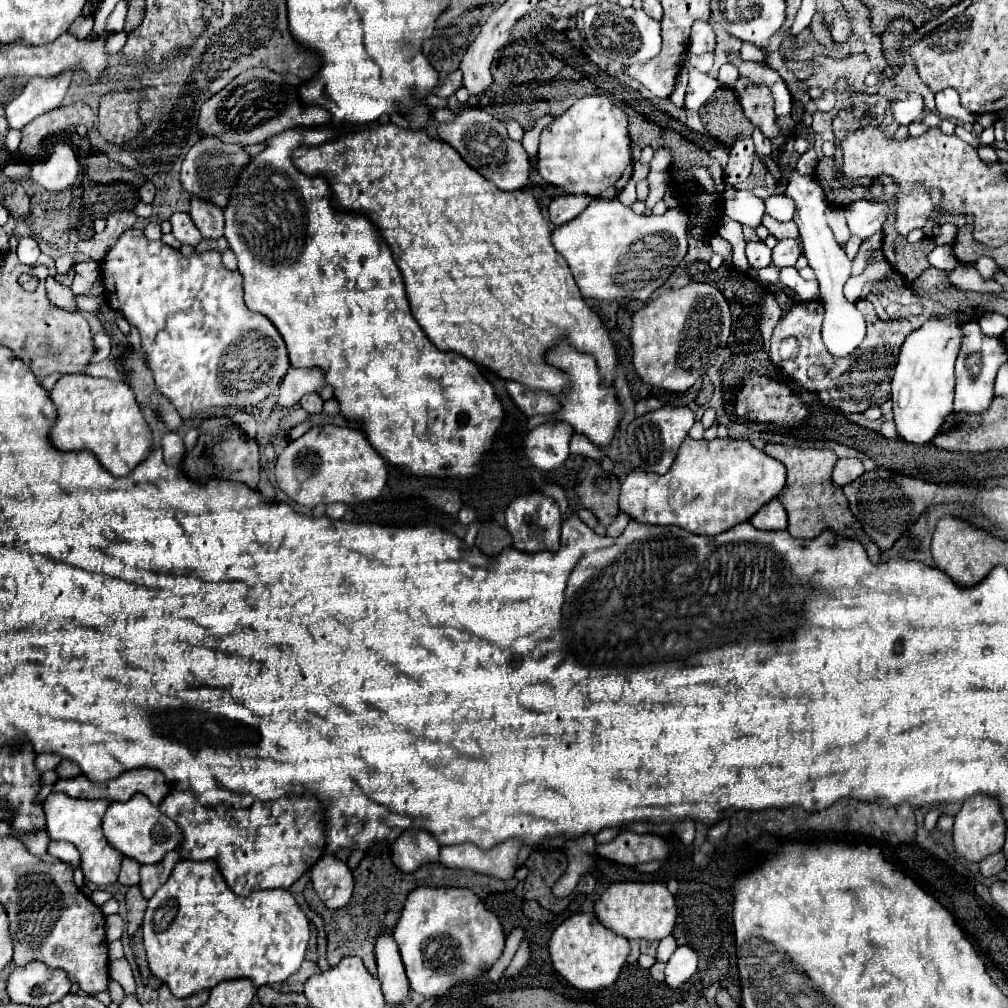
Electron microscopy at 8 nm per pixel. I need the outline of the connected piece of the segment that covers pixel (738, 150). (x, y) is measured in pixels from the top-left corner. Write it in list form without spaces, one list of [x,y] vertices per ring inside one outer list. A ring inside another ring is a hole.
[[[743,138],[743,140],[737,140],[731,148],[731,154],[729,154],[729,164],[725,168],[725,184],[729,186],[735,186],[735,184],[741,184],[747,180],[747,176],[751,174],[751,168],[753,168],[753,158],[755,158],[755,148],[753,148],[753,140],[751,138]]]

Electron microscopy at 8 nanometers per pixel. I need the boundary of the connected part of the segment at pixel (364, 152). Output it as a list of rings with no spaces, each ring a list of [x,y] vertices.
[[[383,124],[383,126],[369,126],[363,128],[359,132],[347,132],[341,134],[337,138],[333,138],[333,142],[323,142],[321,146],[303,146],[299,150],[295,150],[293,154],[295,166],[299,172],[303,172],[305,176],[323,176],[329,186],[331,186],[331,194],[333,194],[333,208],[339,212],[357,212],[357,214],[365,214],[367,218],[371,218],[371,222],[381,230],[381,236],[385,238],[385,242],[391,246],[391,254],[403,274],[403,282],[405,282],[405,290],[407,290],[407,300],[413,312],[413,318],[419,322],[419,326],[423,328],[423,332],[429,336],[429,340],[445,352],[455,352],[461,354],[465,358],[469,358],[471,362],[489,368],[491,372],[499,374],[505,380],[515,380],[521,382],[529,388],[535,390],[545,390],[553,396],[561,394],[565,390],[565,374],[561,370],[557,370],[555,366],[549,366],[545,362],[545,352],[557,344],[557,340],[561,340],[561,336],[567,336],[567,340],[581,352],[593,354],[597,360],[597,366],[601,370],[601,374],[605,374],[605,380],[615,380],[615,364],[617,364],[617,354],[613,348],[613,342],[609,338],[609,332],[605,330],[603,322],[599,320],[599,316],[585,304],[585,300],[581,298],[577,284],[567,268],[565,258],[561,258],[561,254],[553,248],[551,244],[551,230],[545,222],[545,218],[541,216],[539,204],[537,200],[525,192],[525,190],[515,190],[515,192],[503,192],[497,186],[493,186],[493,182],[489,182],[487,178],[483,178],[477,170],[473,170],[449,144],[439,142],[437,138],[431,138],[425,130],[415,132],[415,130],[405,130],[399,128],[395,124]]]

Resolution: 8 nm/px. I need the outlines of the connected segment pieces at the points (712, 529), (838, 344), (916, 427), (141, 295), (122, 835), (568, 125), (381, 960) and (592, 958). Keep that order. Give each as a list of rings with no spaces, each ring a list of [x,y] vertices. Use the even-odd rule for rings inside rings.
[[[685,438],[685,442],[681,444],[679,454],[677,454],[677,458],[675,458],[675,462],[673,462],[673,466],[671,466],[671,470],[669,470],[669,474],[659,476],[659,474],[651,474],[651,472],[633,470],[633,472],[625,478],[625,482],[621,484],[621,502],[619,502],[619,508],[621,508],[625,514],[629,514],[633,520],[637,520],[637,522],[645,522],[645,524],[661,524],[661,526],[677,524],[677,526],[681,526],[683,530],[693,532],[693,534],[701,534],[701,536],[717,536],[717,534],[721,534],[721,532],[725,532],[725,530],[729,530],[729,528],[733,528],[733,526],[745,522],[745,520],[749,520],[749,518],[751,518],[763,504],[767,504],[767,502],[771,502],[773,498],[777,498],[777,494],[783,490],[783,486],[785,486],[785,466],[781,466],[781,462],[777,462],[775,458],[769,458],[763,450],[757,450],[757,448],[755,448],[751,442],[747,442],[747,440],[733,440],[733,438],[723,438],[723,440],[721,440],[721,438],[715,438],[715,440],[707,442],[707,440]]]
[[[785,150],[777,152],[777,158],[781,158],[781,166],[787,172],[783,178],[787,180],[787,188],[785,188],[785,196],[789,196],[795,202],[795,224],[799,226],[799,234],[801,234],[801,244],[803,244],[803,254],[809,262],[809,266],[813,268],[817,282],[819,282],[819,302],[825,306],[825,318],[823,318],[823,342],[827,346],[827,350],[833,356],[849,356],[853,350],[857,350],[857,346],[863,342],[865,338],[865,318],[863,314],[857,310],[857,306],[853,302],[847,302],[847,298],[843,296],[843,286],[847,282],[847,278],[851,276],[851,260],[847,258],[845,250],[835,242],[831,228],[825,222],[825,208],[827,208],[827,198],[823,188],[819,186],[815,176],[805,176],[795,172],[789,166],[789,154]]]
[[[933,316],[919,330],[907,336],[901,346],[893,376],[893,420],[901,440],[909,444],[931,442],[945,418],[953,412],[953,366],[961,348],[961,320],[957,316]]]
[[[127,230],[109,248],[101,268],[109,306],[123,312],[127,322],[139,330],[141,346],[149,354],[147,366],[153,372],[155,384],[183,420],[207,408],[257,404],[279,390],[279,382],[289,370],[285,342],[269,318],[245,306],[241,274],[227,270],[221,264],[219,252],[183,256],[161,240],[147,240],[143,230]]]
[[[135,794],[127,802],[113,802],[103,816],[103,832],[113,848],[139,864],[157,864],[169,850],[181,846],[181,828],[169,816],[161,814],[159,806],[151,804],[143,794]]]
[[[585,96],[569,106],[541,132],[537,172],[567,194],[617,198],[633,174],[627,116],[607,96]]]
[[[381,934],[375,946],[379,982],[389,1004],[403,1004],[409,998],[409,982],[399,956],[399,946],[391,934]]]
[[[581,912],[573,914],[555,928],[549,940],[549,956],[553,968],[571,986],[579,990],[601,990],[617,980],[629,956],[629,940],[613,934],[613,930],[603,926],[593,912]]]

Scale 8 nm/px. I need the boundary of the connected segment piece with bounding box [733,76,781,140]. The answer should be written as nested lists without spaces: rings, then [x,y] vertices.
[[[739,76],[733,86],[739,104],[743,106],[749,122],[763,132],[765,138],[773,140],[781,132],[781,122],[773,112],[773,94],[765,84],[757,84],[751,78]]]

